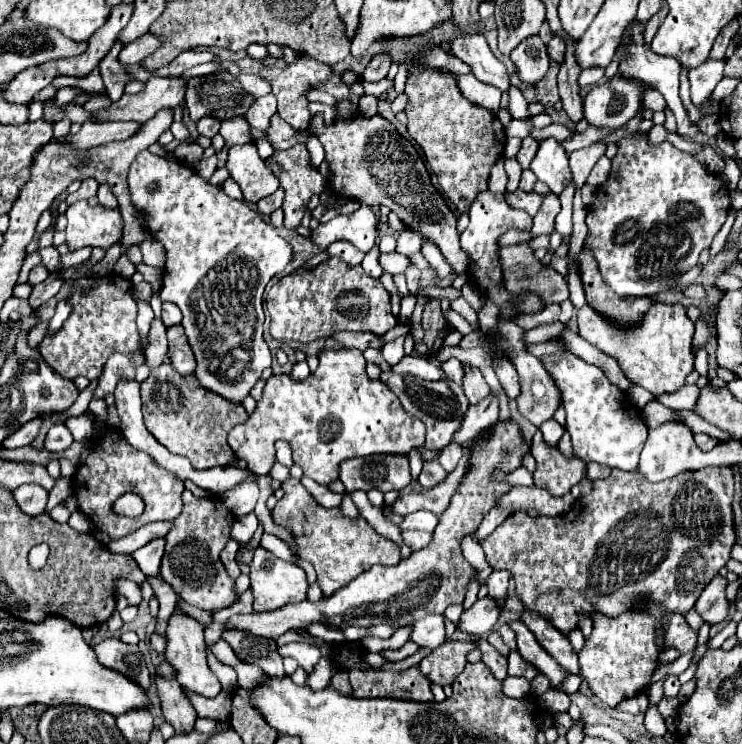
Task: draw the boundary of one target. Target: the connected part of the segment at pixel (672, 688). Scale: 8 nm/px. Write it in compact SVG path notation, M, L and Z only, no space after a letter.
M667 676L667 678L663 680L663 692L665 692L665 698L675 698L677 692L679 692L679 688L681 688L681 684L679 684L677 676Z

